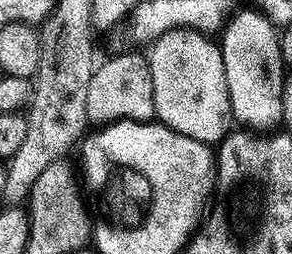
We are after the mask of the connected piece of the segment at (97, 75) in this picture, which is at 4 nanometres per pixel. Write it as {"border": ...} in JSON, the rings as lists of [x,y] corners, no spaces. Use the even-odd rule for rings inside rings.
{"border":[[[114,54],[107,62],[99,61],[88,80],[86,116],[91,123],[105,124],[119,120],[145,122],[155,117],[150,59],[142,54]]]}

